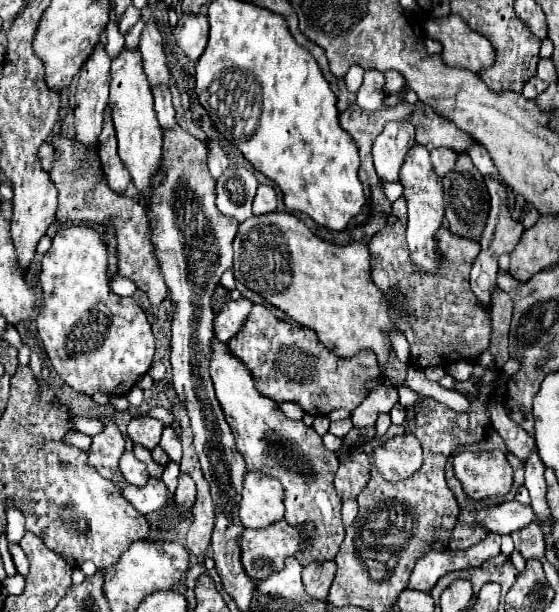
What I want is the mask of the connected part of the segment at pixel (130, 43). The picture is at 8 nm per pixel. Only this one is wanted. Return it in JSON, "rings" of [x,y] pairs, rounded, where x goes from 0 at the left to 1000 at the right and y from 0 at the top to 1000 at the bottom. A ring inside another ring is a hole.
{"rings":[[[242,38],[242,44],[234,44],[224,54],[224,77],[227,80],[245,80],[249,77],[249,57],[252,57],[256,44],[259,44],[259,38]]]}

